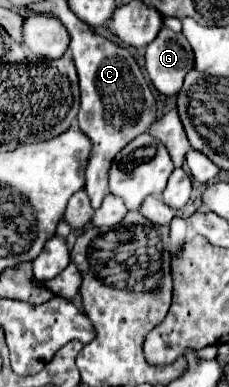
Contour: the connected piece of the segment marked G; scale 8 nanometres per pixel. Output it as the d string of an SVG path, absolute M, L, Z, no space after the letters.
M162 28L146 48L144 60L152 84L164 96L178 94L186 72L194 66L194 54L184 34L174 34L168 28Z

